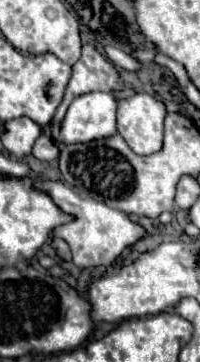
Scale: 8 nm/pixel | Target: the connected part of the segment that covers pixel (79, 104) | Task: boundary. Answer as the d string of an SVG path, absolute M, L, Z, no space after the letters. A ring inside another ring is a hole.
M87 92L77 96L61 122L61 142L77 144L113 136L117 100L109 92Z

